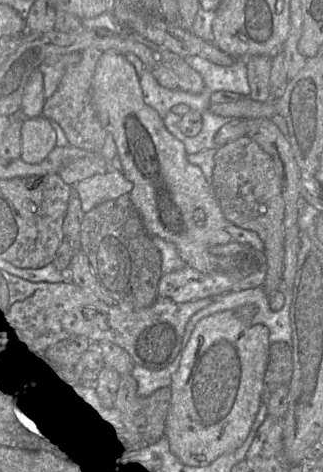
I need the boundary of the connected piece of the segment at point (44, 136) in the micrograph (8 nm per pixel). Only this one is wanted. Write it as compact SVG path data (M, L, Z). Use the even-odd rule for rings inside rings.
M42 115L25 119L20 135L20 159L25 163L40 163L56 147L56 132L50 120Z

